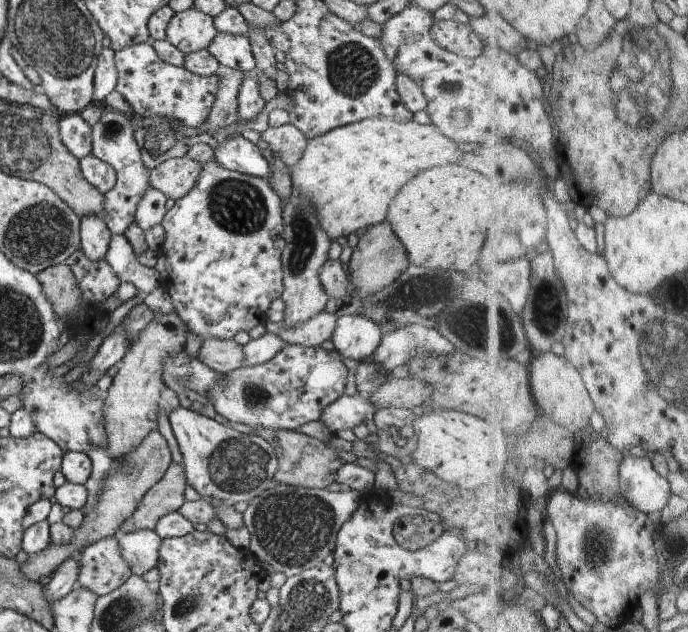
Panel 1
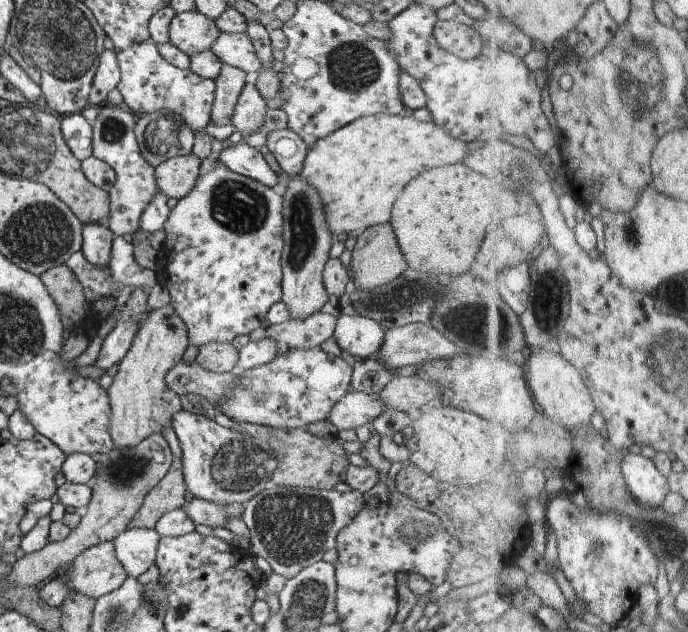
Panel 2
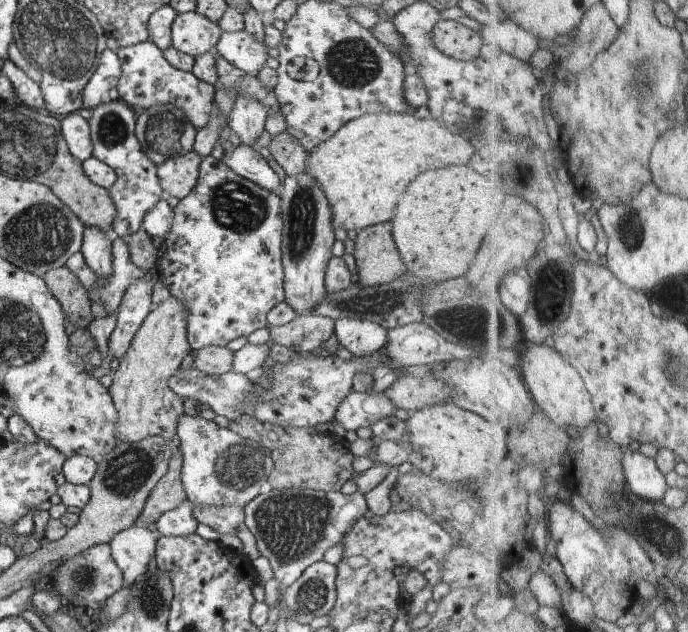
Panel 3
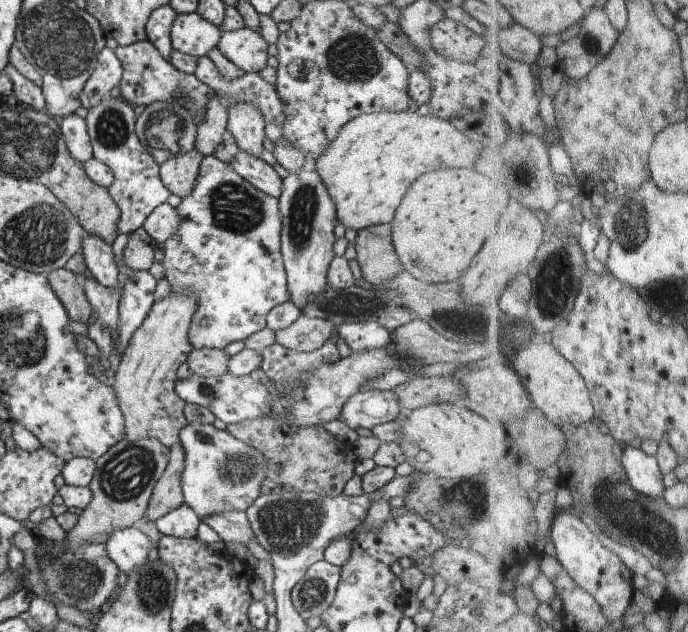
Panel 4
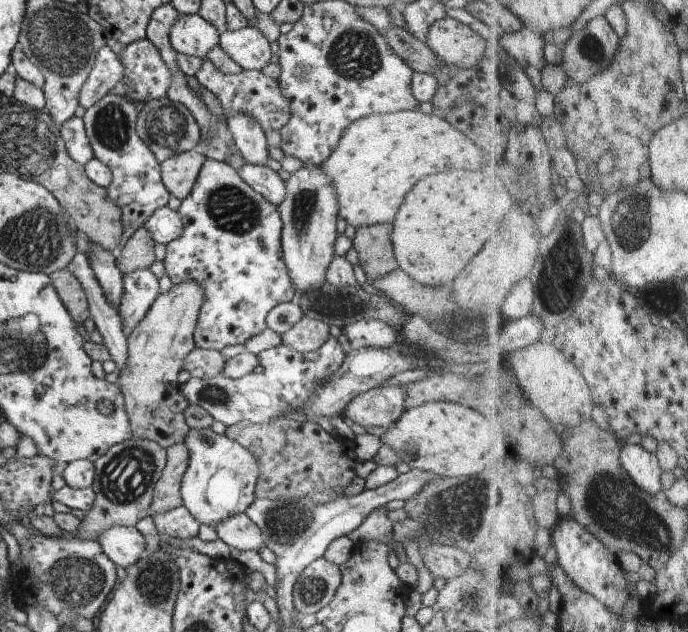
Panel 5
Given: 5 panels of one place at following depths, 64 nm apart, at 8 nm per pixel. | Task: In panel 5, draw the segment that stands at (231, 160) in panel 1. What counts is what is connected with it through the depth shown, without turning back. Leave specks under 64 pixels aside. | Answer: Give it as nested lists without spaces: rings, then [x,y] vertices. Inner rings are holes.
[[[242,164],[237,171],[240,177],[265,200],[272,205],[280,205],[286,195],[285,182],[279,174],[272,168],[266,166],[252,166],[252,164]]]

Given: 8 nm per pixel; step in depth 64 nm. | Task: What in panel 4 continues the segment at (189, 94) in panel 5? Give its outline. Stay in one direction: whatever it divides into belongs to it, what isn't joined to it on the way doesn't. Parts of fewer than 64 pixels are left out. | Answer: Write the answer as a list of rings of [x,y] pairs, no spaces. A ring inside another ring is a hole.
[[[169,5],[162,6],[150,16],[145,27],[147,41],[152,42],[162,58],[167,61],[174,52],[171,44],[171,28],[176,18],[177,13]]]

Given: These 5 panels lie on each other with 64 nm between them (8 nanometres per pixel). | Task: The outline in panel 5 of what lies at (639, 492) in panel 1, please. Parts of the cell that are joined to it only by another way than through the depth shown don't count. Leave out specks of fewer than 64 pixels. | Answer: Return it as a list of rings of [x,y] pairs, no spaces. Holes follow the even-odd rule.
[[[630,444],[624,448],[622,462],[638,486],[647,492],[660,494],[666,490],[663,482],[665,470],[657,453],[640,444]]]

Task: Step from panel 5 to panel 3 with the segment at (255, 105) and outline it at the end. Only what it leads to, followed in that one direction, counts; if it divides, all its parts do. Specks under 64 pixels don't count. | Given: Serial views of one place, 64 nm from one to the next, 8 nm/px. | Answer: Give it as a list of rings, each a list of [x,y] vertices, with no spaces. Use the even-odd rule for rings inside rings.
[[[210,52],[202,54],[202,56],[194,57],[195,62],[192,68],[192,73],[207,84],[212,84],[216,87],[217,91],[227,90],[230,92],[235,92],[238,95],[246,94],[246,96],[252,96],[254,100],[258,100],[262,106],[266,109],[267,116],[272,116],[278,110],[280,110],[280,104],[276,99],[276,94],[274,90],[268,90],[260,84],[260,80],[254,75],[247,75],[238,86],[221,86],[219,83],[219,78],[217,77],[217,66],[214,56]],[[234,88],[238,88],[235,91]]]

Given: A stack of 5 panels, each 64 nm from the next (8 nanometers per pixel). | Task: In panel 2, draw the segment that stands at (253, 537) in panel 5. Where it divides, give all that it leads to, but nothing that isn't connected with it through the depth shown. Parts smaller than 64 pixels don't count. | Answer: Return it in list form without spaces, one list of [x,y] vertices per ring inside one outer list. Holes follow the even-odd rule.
[[[193,499],[185,504],[184,512],[194,522],[194,525],[204,524],[204,526],[225,527],[230,517],[241,517],[246,509],[246,504],[228,504],[221,506],[206,502],[206,500]]]

